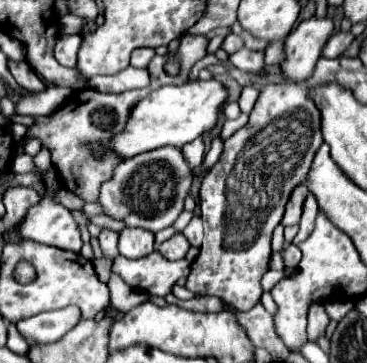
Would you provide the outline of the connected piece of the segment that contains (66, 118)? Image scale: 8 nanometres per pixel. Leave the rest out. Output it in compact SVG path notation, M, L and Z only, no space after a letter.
M184 35L182 43L180 43L180 51L178 51L178 59L182 63L180 75L176 75L176 77L168 75L164 71L166 57L154 55L154 59L148 65L152 81L146 89L124 91L124 93L118 93L118 95L100 93L96 89L80 89L56 113L52 113L48 117L36 117L36 125L32 129L28 129L28 137L38 137L42 141L42 145L50 149L52 161L58 169L62 187L66 187L74 195L82 197L84 201L98 201L100 185L106 183L112 177L112 171L116 169L118 163L122 163L122 157L118 157L118 153L106 153L106 157L94 157L94 153L90 153L90 145L94 145L94 143L96 145L106 145L106 141L110 141L116 133L120 133L126 127L126 121L130 117L130 109L138 101L142 101L142 97L148 97L154 89L164 87L164 85L182 85L182 83L186 83L192 65L206 55L206 47L208 47L206 37Z

